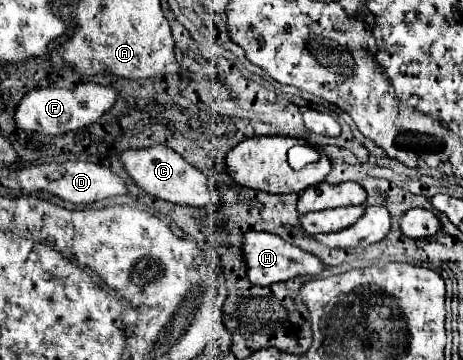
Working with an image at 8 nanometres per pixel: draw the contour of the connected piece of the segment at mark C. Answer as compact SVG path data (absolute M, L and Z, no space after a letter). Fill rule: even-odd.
M151 146L151 148L141 148L141 150L125 150L119 154L119 160L127 174L133 178L133 182L147 194L167 200L173 204L185 204L185 206L209 206L209 204L219 204L221 194L219 190L211 188L207 184L207 176L185 162L175 150L169 150L167 146Z

